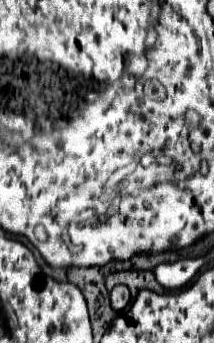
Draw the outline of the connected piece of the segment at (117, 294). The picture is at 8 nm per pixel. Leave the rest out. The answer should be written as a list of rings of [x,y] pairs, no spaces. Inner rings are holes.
[[[115,286],[111,290],[111,306],[115,310],[123,310],[129,304],[129,290],[127,286]]]

